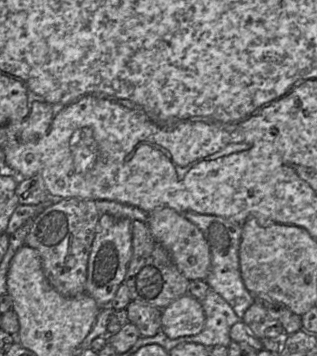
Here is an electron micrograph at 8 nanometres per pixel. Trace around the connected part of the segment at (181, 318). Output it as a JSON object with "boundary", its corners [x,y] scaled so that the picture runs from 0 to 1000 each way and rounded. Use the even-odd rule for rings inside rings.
{"boundary":[[[584,826],[508,876],[508,930],[536,952],[628,938],[647,913],[647,882],[634,848]]]}

